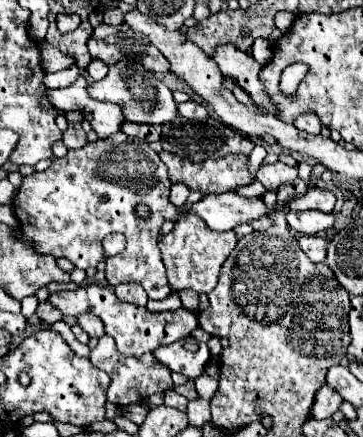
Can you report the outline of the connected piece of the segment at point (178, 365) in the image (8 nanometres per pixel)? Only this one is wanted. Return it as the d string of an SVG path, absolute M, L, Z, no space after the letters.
M193 338L177 340L177 344L157 348L153 356L157 358L157 362L165 364L171 372L181 372L187 378L201 376L205 370L205 364L211 358L207 344L197 342Z

